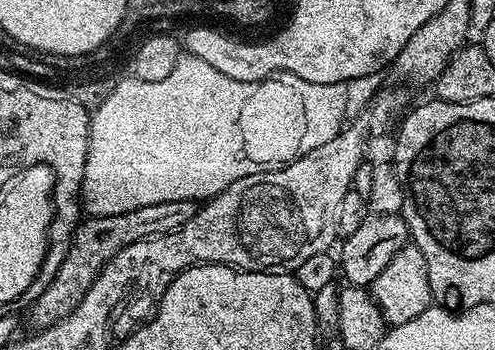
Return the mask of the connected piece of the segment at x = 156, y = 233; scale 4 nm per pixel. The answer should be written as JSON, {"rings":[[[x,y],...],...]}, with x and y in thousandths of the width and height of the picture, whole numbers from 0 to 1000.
{"rings":[[[347,569],[339,580],[299,580],[299,591],[251,603],[251,614],[176,617],[166,626],[143,689],[143,711],[131,731],[129,751],[121,754],[121,769],[113,774],[103,814],[57,883],[61,917],[71,929],[67,937],[83,946],[99,929],[111,929],[115,917],[127,917],[156,877],[162,854],[170,854],[202,774],[232,729],[251,717],[251,706],[354,666],[358,654],[372,649],[372,637],[380,637],[380,626],[398,614],[402,594],[402,577]]]}

